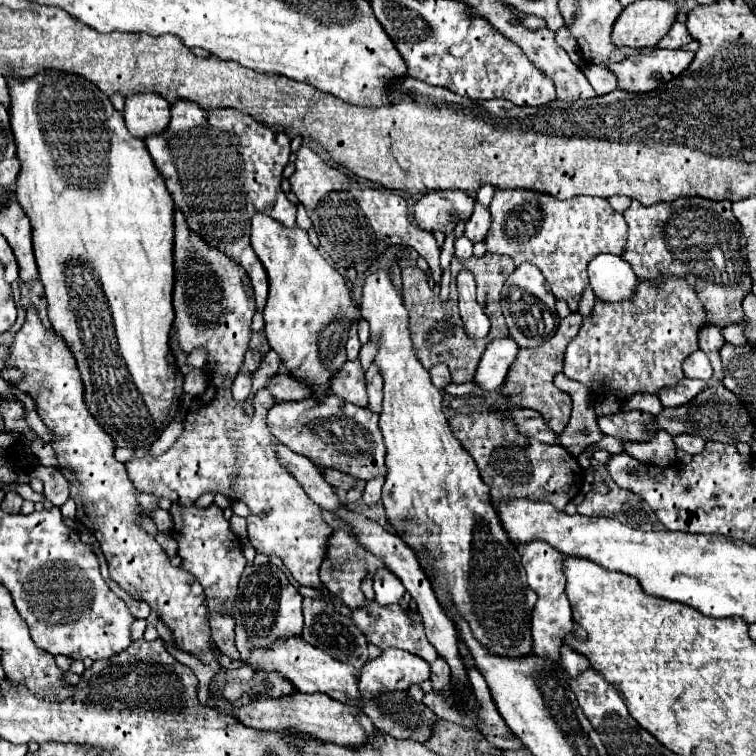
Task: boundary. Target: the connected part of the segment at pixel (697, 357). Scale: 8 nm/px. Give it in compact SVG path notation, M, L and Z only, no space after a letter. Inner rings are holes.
M697 350L691 356L685 358L683 362L683 374L687 378L697 378L697 380L709 380L711 378L711 364L705 352Z

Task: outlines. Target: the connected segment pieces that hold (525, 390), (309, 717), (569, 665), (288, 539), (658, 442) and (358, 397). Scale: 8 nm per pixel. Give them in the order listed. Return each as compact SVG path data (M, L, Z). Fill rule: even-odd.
M569 314L565 320L561 320L557 334L549 342L545 342L545 344L541 344L537 348L521 348L517 352L515 362L509 366L507 380L503 384L503 396L511 402L511 406L537 410L541 414L541 418L545 420L545 424L555 434L561 434L563 428L565 428L565 424L569 422L571 398L569 398L567 392L559 390L553 384L553 376L557 372L563 372L563 354L565 354L565 348L577 336L581 324L583 324L583 316L581 314Z
M299 690L281 696L281 698L257 698L249 704L235 710L235 718L249 728L255 730L287 730L287 732L299 732L311 738L317 738L321 742L335 742L343 746L361 746L367 742L367 738L375 732L373 722L357 712L355 706L337 702L325 694L303 694Z
M563 644L561 646L561 666L569 672L569 678L575 678L585 668L589 668L589 660L583 654L579 654L573 648L569 648L567 644Z
M177 210L173 308L181 350L193 352L195 348L205 348L209 360L213 358L217 366L213 366L207 390L193 398L185 418L185 430L173 448L161 456L145 454L125 464L133 486L185 506L191 506L205 492L221 492L231 500L245 502L251 510L247 528L253 548L267 556L279 556L301 586L323 588L319 566L325 558L325 542L333 534L333 528L323 522L321 508L277 460L275 436L265 424L265 412L275 400L265 388L259 390L253 400L255 414L247 416L243 404L237 404L231 396L231 384L249 346L251 318L255 312L249 276L241 264L197 238Z
M665 430L657 432L657 436L649 442L625 442L623 446L629 456L635 456L641 462L651 462L655 466L671 466L675 462L677 448Z
M359 360L345 362L343 370L333 376L331 380L331 392L339 396L345 402L357 404L357 406L367 406L367 388L365 388L365 376Z

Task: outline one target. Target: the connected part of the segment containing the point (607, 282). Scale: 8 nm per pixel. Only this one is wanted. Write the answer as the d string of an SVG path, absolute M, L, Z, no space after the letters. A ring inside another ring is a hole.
M613 254L595 256L589 262L589 280L595 298L603 302L633 300L639 282L633 268L621 256Z

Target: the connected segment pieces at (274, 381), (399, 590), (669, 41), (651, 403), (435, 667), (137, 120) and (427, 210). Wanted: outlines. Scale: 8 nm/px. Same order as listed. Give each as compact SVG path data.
M277 374L273 376L265 388L275 396L275 400L283 402L283 400L303 400L311 396L309 386L303 386L299 380L293 380L293 376L289 374Z
M381 566L373 576L373 588L375 588L375 600L379 604L395 604L403 598L405 586L393 572L389 572L385 566Z
M675 22L671 26L671 30L667 32L667 36L657 44L659 48L683 48L685 44L689 44L693 38L689 34L689 30L685 28L683 22Z
M637 394L637 396L631 396L625 406L631 410L641 410L641 412L651 412L651 414L659 414L663 410L661 402L657 396L653 394Z
M437 658L433 664L431 664L431 684L433 684L433 690L435 692L443 692L443 694L449 694L449 682L451 682L451 674L449 674L449 666L445 664L445 660Z
M135 94L125 100L125 124L135 138L161 134L171 120L171 104L157 94Z
M437 190L427 192L413 206L413 216L419 228L427 232L443 232L445 236L455 230L457 222L467 220L473 214L475 200L461 190Z

